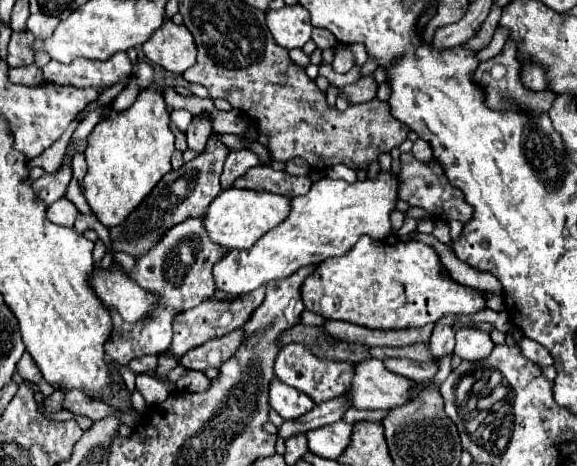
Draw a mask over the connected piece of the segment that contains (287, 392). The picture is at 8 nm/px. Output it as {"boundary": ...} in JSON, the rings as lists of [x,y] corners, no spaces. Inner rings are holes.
{"boundary":[[[274,377],[270,383],[270,407],[284,419],[298,419],[314,407],[314,401],[308,395],[302,395],[298,389]]]}

